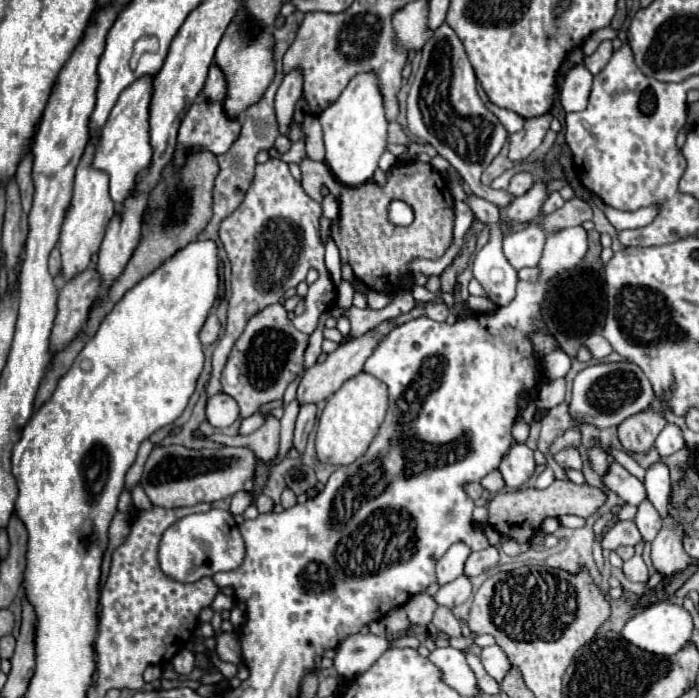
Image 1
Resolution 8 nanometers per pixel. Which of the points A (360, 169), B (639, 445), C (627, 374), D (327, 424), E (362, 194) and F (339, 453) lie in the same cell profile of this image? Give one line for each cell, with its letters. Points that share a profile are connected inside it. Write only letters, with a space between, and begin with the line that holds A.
A
B
C
D F
E

